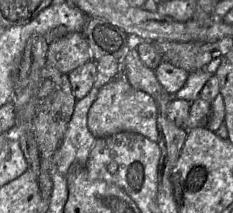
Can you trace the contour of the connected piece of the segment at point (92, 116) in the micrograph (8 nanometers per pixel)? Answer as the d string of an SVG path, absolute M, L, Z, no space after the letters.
M117 76L99 89L97 98L88 112L88 128L95 138L132 132L158 144L157 105L148 93L134 88L125 77Z

